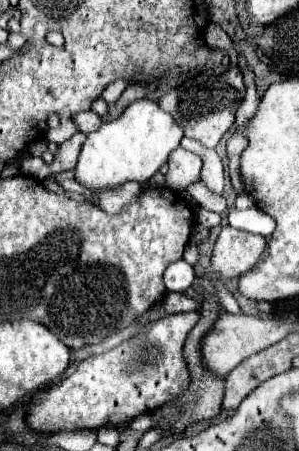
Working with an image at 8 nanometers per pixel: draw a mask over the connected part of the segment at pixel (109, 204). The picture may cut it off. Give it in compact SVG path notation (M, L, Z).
M132 181L132 183L126 183L122 187L118 185L118 189L106 189L106 193L92 193L92 195L98 201L98 207L102 207L106 213L120 213L122 205L136 199L144 187L146 185Z

